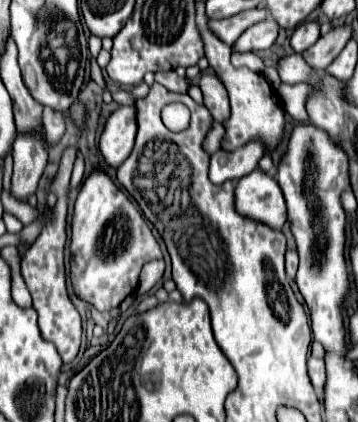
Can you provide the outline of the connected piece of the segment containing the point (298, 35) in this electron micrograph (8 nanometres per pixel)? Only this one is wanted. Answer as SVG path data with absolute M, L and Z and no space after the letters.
M303 22L291 36L291 46L295 52L303 52L319 40L319 24L317 22Z

